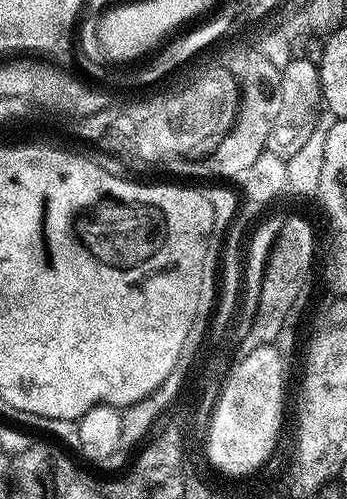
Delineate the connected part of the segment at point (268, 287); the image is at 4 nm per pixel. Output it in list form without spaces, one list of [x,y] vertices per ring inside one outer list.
[[[285,218],[281,231],[273,243],[268,255],[262,277],[261,293],[258,298],[258,309],[254,313],[253,324],[250,325],[246,337],[241,340],[239,354],[249,355],[254,349],[275,344],[282,324],[285,323],[294,301],[300,296],[301,290],[310,285],[308,274],[312,271],[312,258],[316,255],[316,235],[312,227],[304,219]]]

